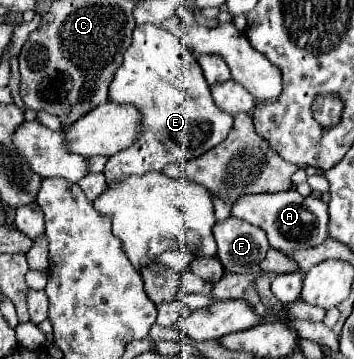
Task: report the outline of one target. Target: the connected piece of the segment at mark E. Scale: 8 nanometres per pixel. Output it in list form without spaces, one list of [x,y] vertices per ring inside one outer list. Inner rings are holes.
[[[138,25],[132,35],[132,45],[128,53],[124,53],[124,63],[116,71],[116,77],[110,85],[110,101],[114,103],[132,103],[142,113],[142,135],[130,149],[124,149],[112,155],[104,167],[104,175],[108,181],[124,179],[130,175],[144,175],[148,171],[162,171],[168,163],[186,163],[196,159],[198,155],[210,151],[218,143],[228,137],[232,129],[232,115],[218,109],[212,103],[210,85],[204,79],[204,73],[198,65],[192,49],[184,47],[180,39],[168,29],[160,29],[156,25]]]

